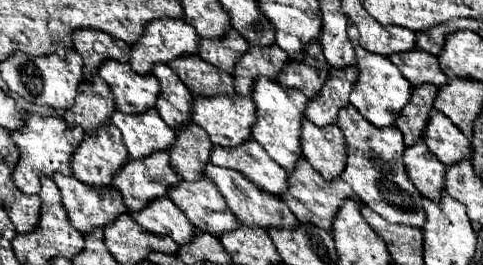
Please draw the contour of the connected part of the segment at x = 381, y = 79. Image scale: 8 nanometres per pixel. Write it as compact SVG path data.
M349 21L349 39L353 41L353 49L355 49L355 57L357 57L357 69L359 69L359 77L353 83L351 89L351 105L357 107L357 111L375 127L387 127L393 125L395 115L399 115L399 111L409 103L411 97L411 83L407 83L407 79L403 79L403 75L399 75L399 69L383 55L375 55L367 49L363 49L357 43L357 29L351 33L351 29L355 27Z

